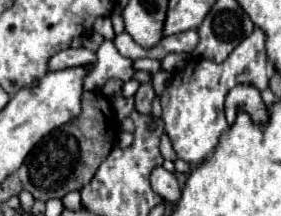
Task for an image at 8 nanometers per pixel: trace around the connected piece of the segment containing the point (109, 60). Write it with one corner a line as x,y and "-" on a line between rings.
102,41
96,57
96,67
84,79
84,91
100,91
108,79
130,81
130,77
134,75
132,61
122,57
112,41

